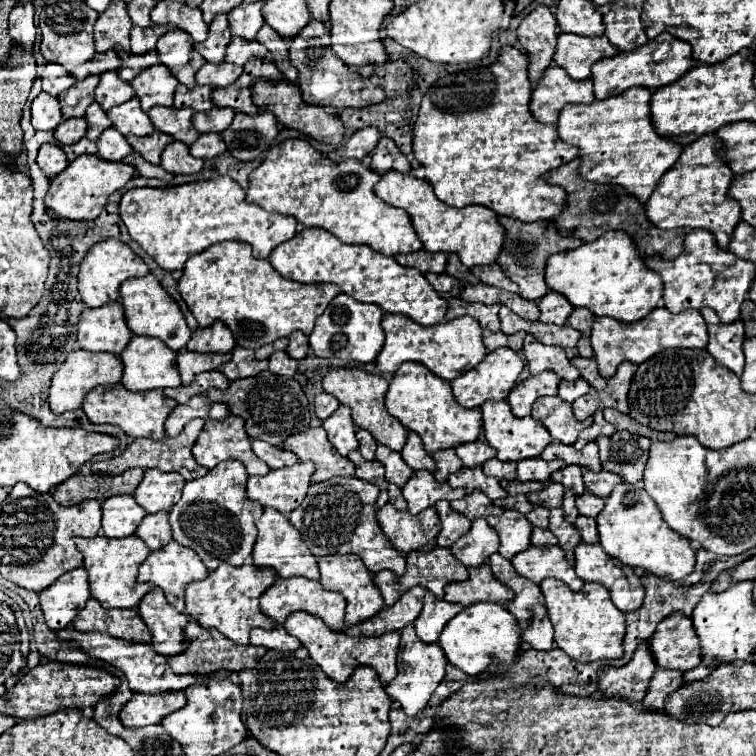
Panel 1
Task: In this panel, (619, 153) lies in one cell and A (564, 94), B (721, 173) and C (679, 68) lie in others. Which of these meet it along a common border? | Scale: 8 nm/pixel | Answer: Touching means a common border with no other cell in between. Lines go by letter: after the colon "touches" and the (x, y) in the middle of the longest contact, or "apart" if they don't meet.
A: touches (572, 104)
B: touches (664, 174)
C: touches (624, 91)

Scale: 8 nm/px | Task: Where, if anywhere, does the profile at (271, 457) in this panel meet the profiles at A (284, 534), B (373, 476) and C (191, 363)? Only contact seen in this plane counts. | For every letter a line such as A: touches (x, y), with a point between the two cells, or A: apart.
A: apart
B: apart
C: apart

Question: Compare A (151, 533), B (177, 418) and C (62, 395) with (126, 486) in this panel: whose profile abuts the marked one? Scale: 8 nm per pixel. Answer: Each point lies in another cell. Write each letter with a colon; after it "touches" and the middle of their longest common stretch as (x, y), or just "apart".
A: apart
B: apart
C: apart

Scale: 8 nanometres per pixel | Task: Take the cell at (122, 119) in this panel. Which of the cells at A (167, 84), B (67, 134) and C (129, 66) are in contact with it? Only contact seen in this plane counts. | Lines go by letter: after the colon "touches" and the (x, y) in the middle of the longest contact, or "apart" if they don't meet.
A: touches (139, 104)
B: apart
C: apart

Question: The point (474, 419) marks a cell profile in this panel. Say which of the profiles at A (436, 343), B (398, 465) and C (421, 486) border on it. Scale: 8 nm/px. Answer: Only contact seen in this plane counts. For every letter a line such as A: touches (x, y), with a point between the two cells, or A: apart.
A: touches (422, 366)
B: apart
C: apart

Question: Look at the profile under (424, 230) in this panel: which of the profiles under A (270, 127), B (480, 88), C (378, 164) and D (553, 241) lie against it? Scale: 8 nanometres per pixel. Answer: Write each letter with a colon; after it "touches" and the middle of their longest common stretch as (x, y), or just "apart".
A: apart
B: touches (456, 207)
C: touches (397, 171)
D: touches (502, 237)

